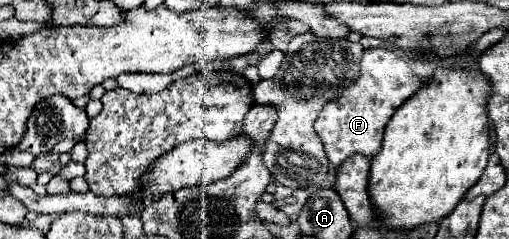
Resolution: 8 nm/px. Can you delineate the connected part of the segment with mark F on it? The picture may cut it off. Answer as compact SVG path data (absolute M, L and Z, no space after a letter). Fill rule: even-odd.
M367 49L361 59L357 81L351 83L341 93L341 97L329 101L315 121L315 131L325 145L325 153L331 165L339 167L347 157L355 153L375 157L381 149L381 137L387 121L419 87L421 79L411 71L403 57L385 49Z

